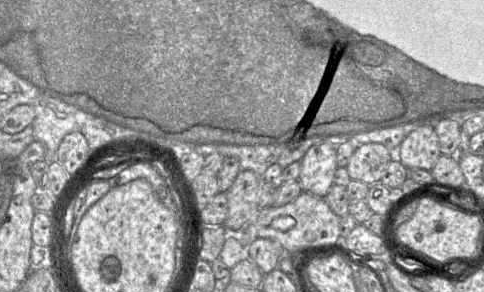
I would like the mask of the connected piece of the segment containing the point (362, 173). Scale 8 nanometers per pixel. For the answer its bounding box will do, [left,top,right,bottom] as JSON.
[346,143,395,185]

